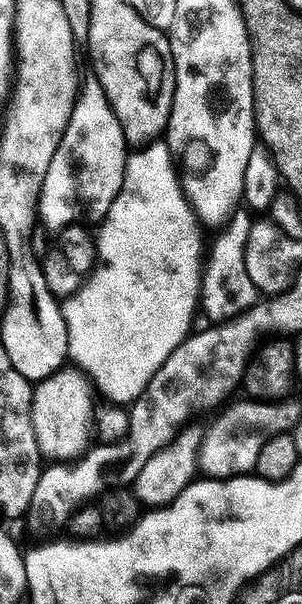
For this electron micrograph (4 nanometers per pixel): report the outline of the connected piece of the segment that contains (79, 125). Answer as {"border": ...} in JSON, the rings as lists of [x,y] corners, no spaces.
{"border":[[[92,71],[80,78],[77,90],[77,102],[73,105],[71,119],[63,131],[63,139],[59,139],[59,147],[51,159],[51,167],[47,167],[47,175],[43,179],[43,187],[39,198],[39,217],[50,225],[53,231],[63,225],[80,222],[81,217],[90,217],[94,223],[100,222],[107,215],[111,203],[119,195],[123,187],[123,175],[127,160],[127,142],[123,135],[123,127],[119,127],[119,119],[109,106],[103,87]]]}

